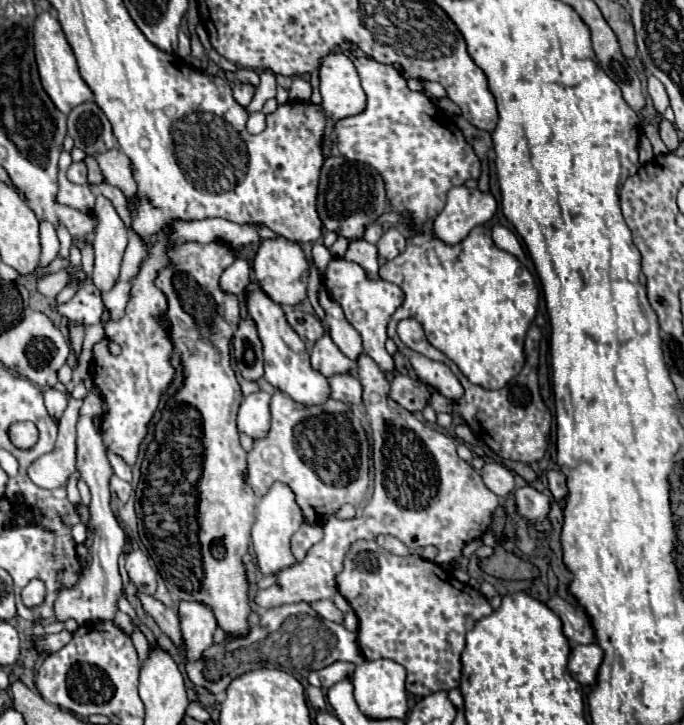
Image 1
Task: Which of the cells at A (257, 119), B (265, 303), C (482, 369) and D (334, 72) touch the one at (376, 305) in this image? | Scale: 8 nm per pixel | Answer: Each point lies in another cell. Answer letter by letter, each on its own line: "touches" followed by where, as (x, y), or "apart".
A: apart
B: apart
C: touches (401, 302)
D: apart

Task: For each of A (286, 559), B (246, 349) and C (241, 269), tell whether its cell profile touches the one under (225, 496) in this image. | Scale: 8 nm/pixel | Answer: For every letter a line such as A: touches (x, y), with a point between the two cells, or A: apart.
A: touches (253, 524)
B: touches (232, 337)
C: touches (221, 276)

